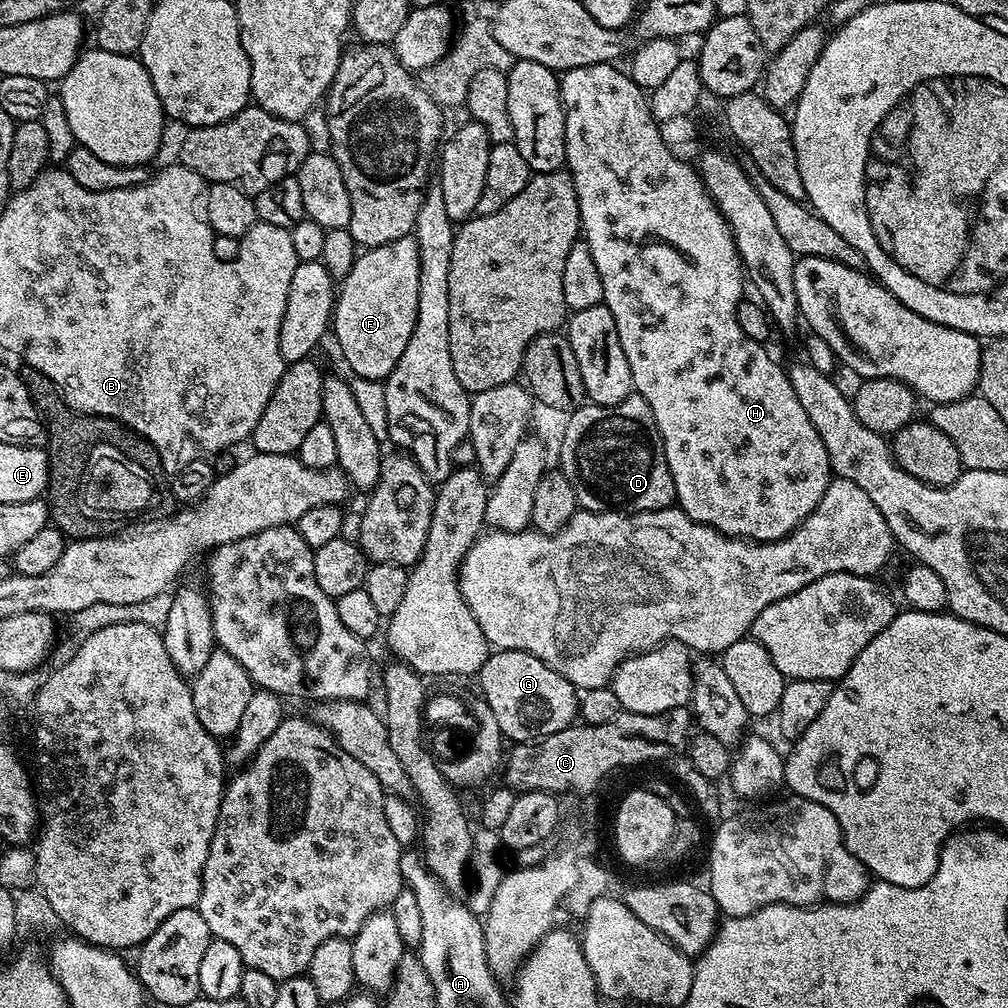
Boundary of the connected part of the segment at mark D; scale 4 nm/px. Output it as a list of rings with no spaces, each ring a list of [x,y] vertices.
[[[633,394],[614,406],[585,402],[565,420],[558,468],[570,478],[583,511],[653,512],[676,504],[674,478],[646,398]]]

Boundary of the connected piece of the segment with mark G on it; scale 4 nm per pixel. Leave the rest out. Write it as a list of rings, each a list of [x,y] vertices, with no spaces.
[[[518,650],[493,651],[488,661],[480,668],[479,680],[479,695],[483,696],[490,710],[494,710],[494,718],[498,718],[498,726],[505,737],[512,742],[535,742],[543,740],[545,736],[558,734],[563,728],[572,727],[580,711],[577,688],[569,680],[562,678],[562,674],[546,666],[546,662],[534,658],[534,654],[526,654]]]

